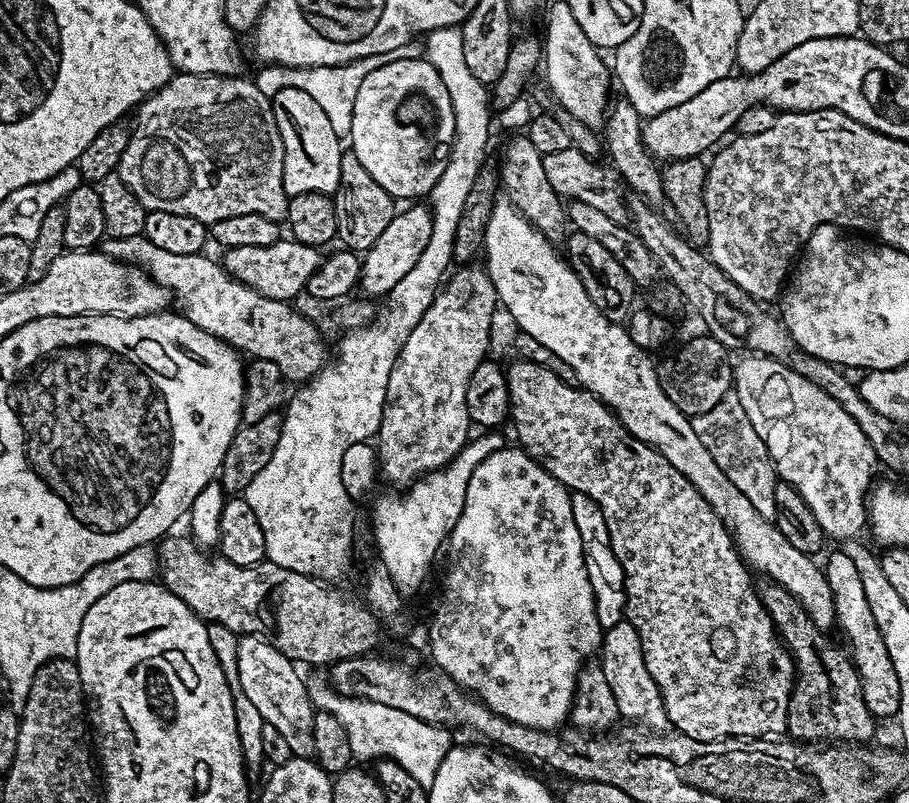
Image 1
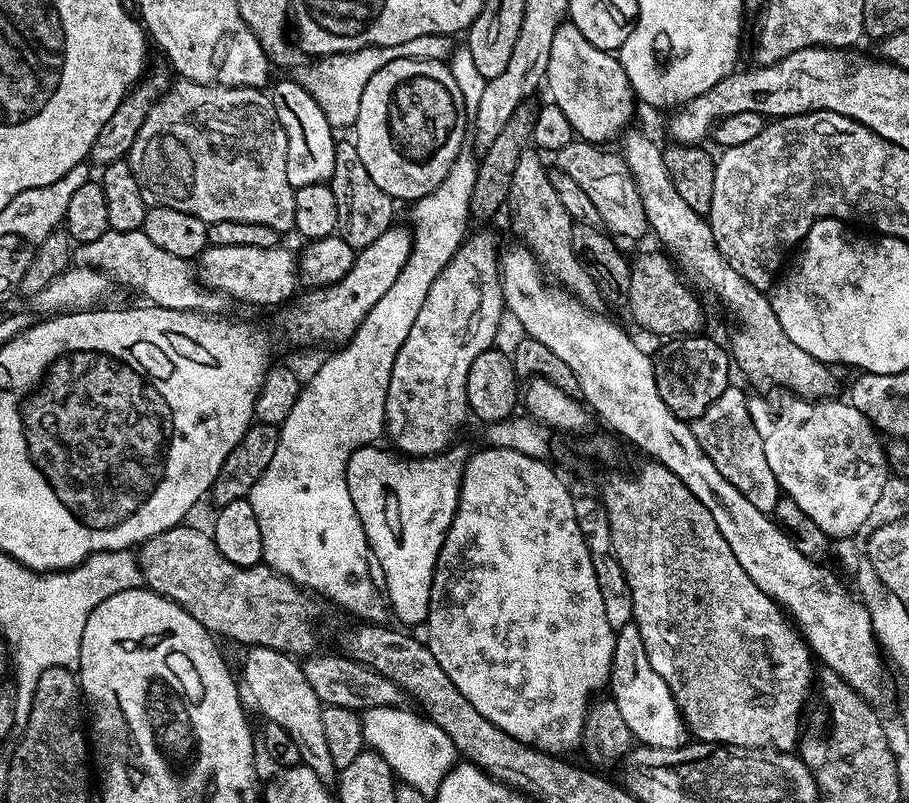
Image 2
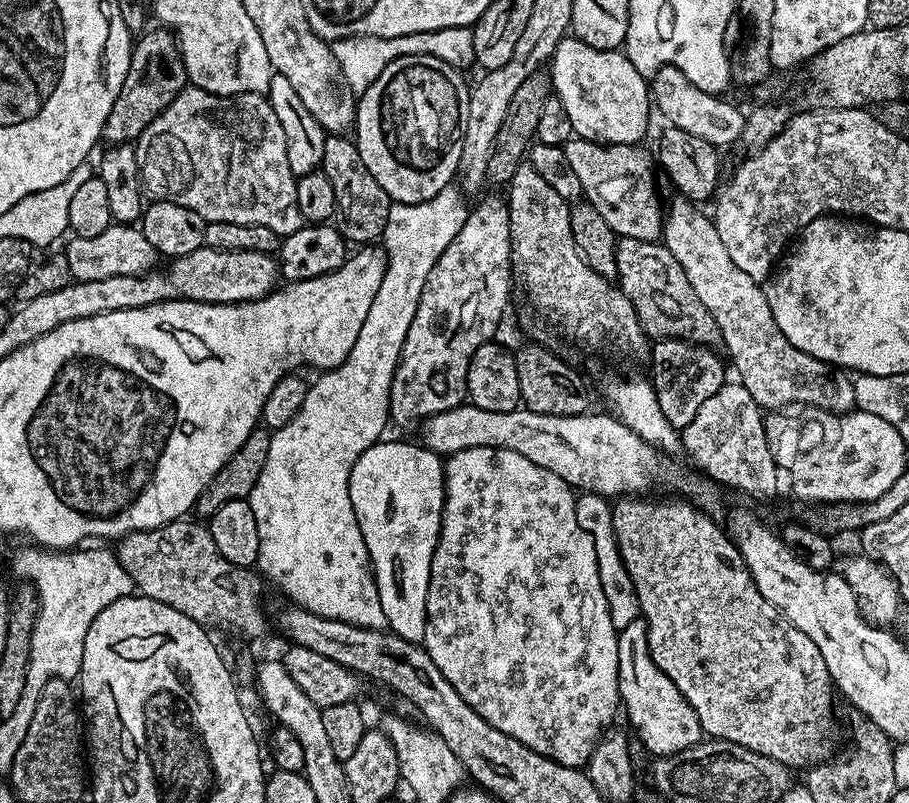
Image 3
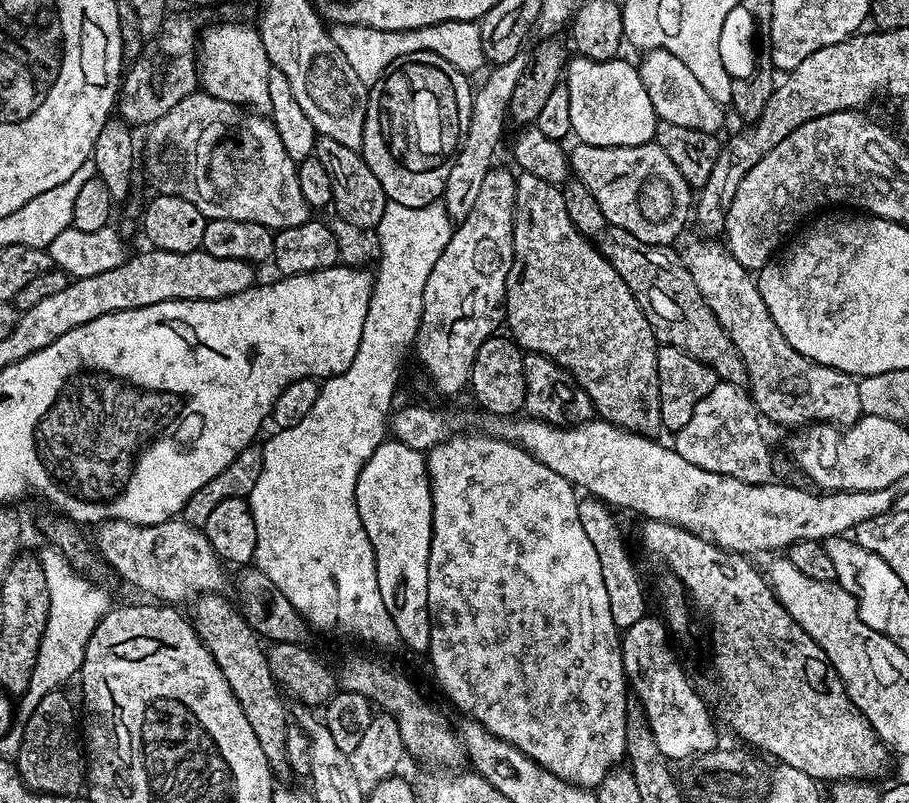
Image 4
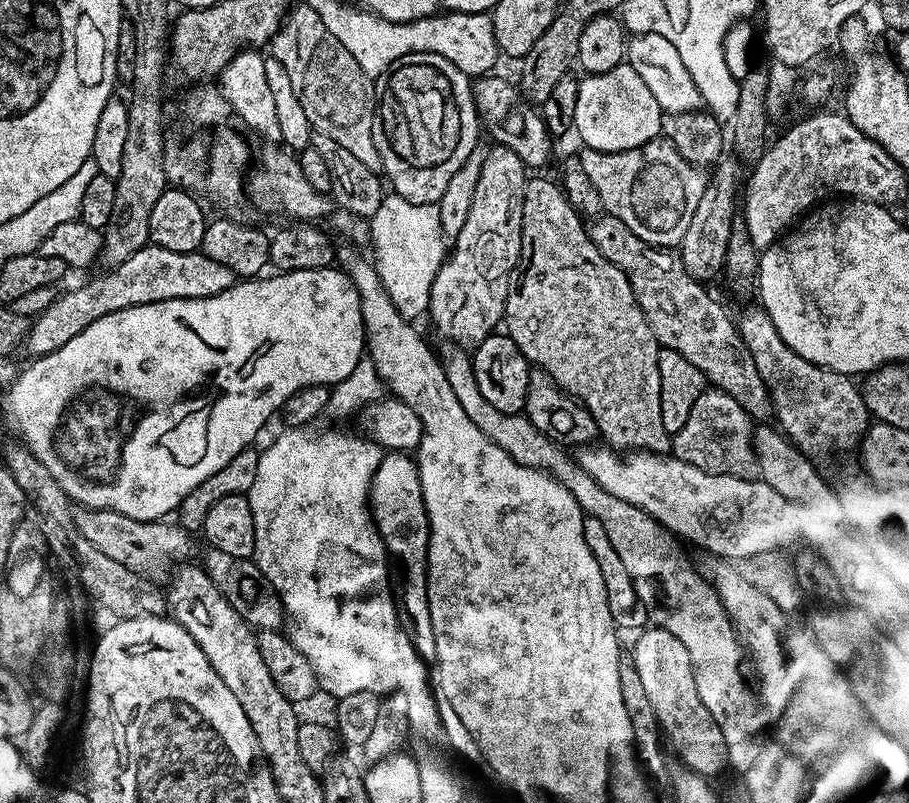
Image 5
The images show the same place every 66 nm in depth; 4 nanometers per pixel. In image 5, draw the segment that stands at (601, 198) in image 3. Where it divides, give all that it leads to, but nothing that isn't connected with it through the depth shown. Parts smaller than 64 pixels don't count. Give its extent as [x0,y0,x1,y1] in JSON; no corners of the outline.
[578,138,709,250]

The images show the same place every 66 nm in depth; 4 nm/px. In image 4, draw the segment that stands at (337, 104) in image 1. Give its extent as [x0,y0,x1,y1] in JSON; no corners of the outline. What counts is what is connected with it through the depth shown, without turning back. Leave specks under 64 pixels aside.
[331,20,486,86]

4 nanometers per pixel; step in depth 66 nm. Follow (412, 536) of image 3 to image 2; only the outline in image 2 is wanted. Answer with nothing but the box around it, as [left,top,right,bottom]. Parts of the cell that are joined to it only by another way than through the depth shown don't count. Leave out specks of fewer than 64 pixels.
[346,444,470,625]

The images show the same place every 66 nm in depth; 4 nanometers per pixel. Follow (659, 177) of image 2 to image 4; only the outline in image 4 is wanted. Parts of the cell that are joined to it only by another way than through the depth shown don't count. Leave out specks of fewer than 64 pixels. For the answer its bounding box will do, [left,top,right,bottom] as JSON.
[679,238,862,430]

